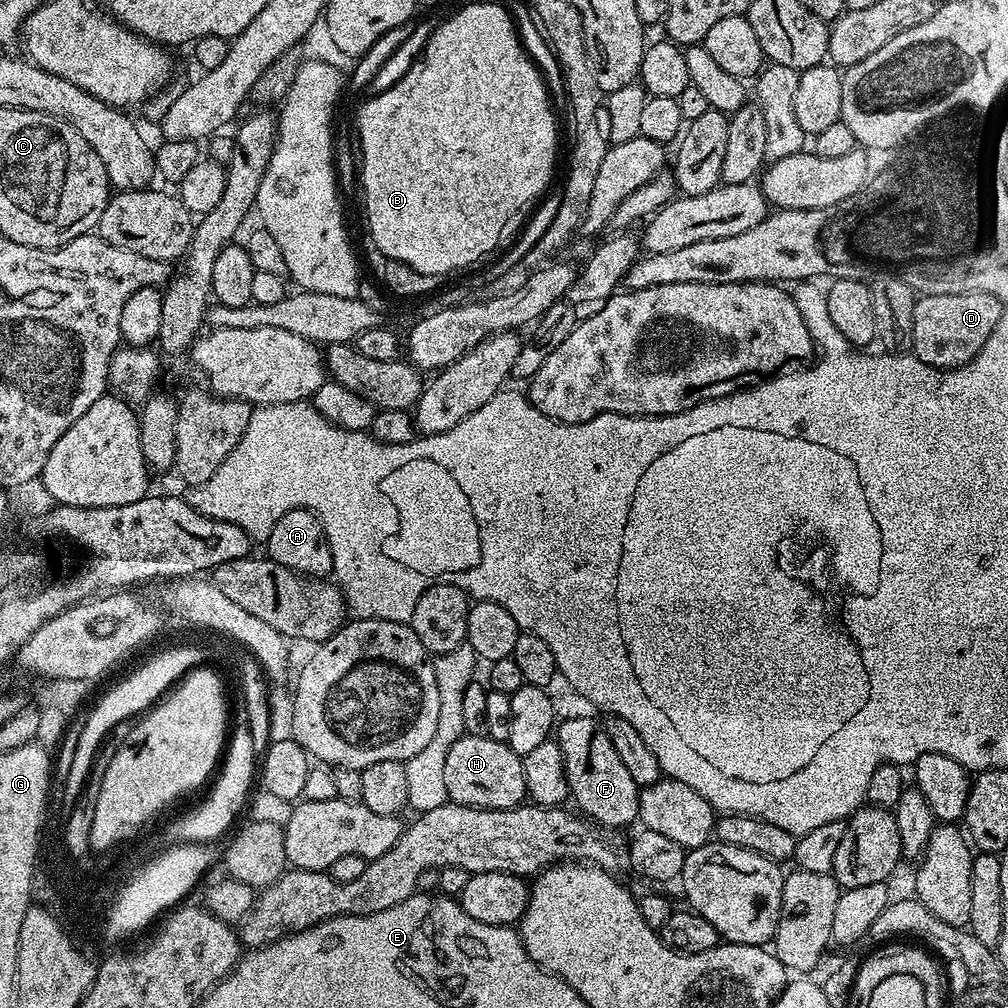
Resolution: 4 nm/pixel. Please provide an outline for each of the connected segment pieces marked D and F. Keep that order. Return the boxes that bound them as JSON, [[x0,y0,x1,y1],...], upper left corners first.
[[911,292,1006,368],[554,716,641,828]]

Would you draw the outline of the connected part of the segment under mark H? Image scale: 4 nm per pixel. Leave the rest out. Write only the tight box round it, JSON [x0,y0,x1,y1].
[446,736,528,808]

